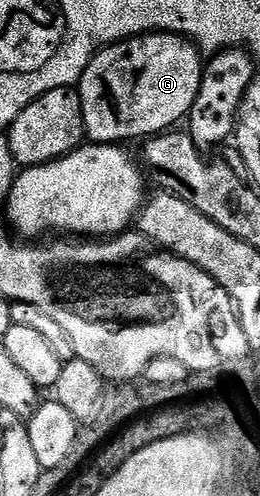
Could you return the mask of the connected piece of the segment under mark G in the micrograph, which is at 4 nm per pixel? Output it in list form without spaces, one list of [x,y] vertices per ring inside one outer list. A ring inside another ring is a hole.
[[[141,33],[138,37],[128,37],[99,49],[80,76],[78,86],[87,140],[92,143],[128,143],[124,141],[132,141],[135,137],[147,139],[179,126],[176,124],[187,118],[194,107],[194,99],[198,99],[203,74],[204,61],[199,48],[178,33]]]

